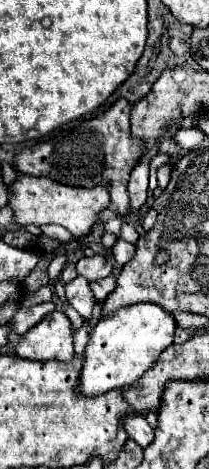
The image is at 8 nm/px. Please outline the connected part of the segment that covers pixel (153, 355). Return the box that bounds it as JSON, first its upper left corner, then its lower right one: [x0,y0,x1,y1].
[75,304,175,396]

